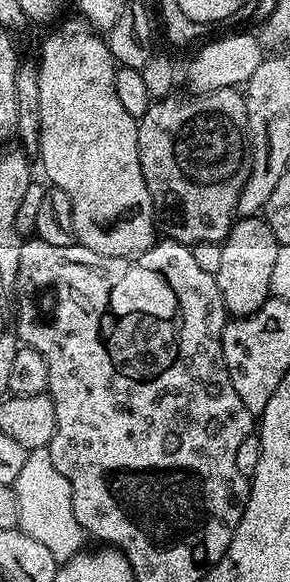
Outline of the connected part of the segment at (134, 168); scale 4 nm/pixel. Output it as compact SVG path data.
M81 17L73 18L63 18L54 27L59 26L43 41L42 60L36 63L38 80L40 81L40 133L38 134L38 154L36 159L37 162L42 162L42 171L50 178L49 182L55 187L64 189L64 193L68 193L68 201L72 201L74 238L81 246L92 249L101 255L110 255L112 257L141 255L143 251L154 246L156 242L156 236L154 236L154 227L156 231L156 212L152 197L148 193L148 185L144 181L144 173L140 169L140 157L138 156L138 120L132 118L125 111L124 105L120 105L120 97L116 97L116 77L114 76L116 64L114 58L110 56L109 42L99 32L95 31L85 19Z

